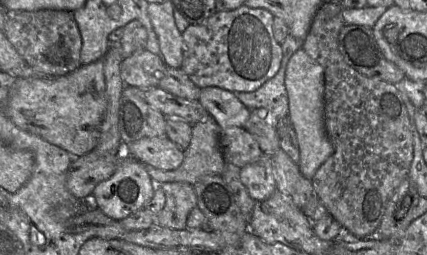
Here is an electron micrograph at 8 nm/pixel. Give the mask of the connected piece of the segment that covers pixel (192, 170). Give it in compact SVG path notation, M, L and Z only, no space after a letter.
M210 115L192 124L192 138L182 164L175 170L165 171L146 165L146 170L157 185L165 182L196 183L208 175L222 175L225 160L220 147L221 128Z

